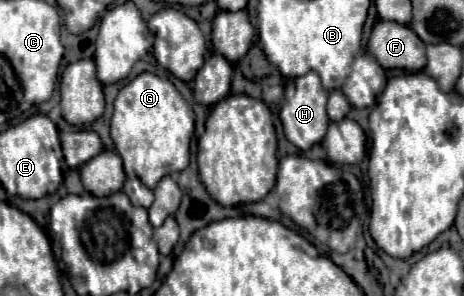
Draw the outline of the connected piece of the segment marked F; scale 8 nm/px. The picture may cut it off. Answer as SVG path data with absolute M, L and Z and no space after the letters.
M376 22L368 40L368 52L378 60L382 68L404 68L404 70L422 70L426 66L426 46L418 36L414 36L414 30L402 24L394 22Z

